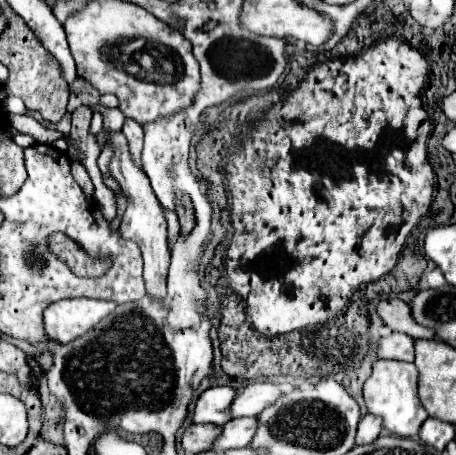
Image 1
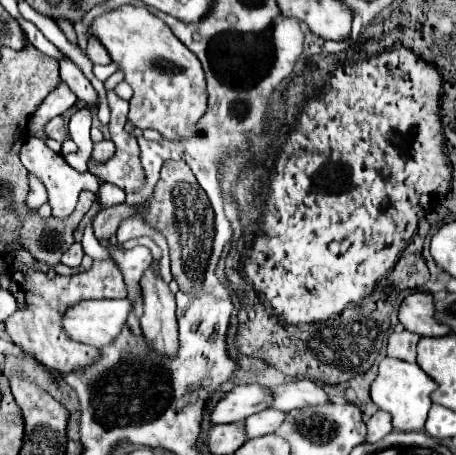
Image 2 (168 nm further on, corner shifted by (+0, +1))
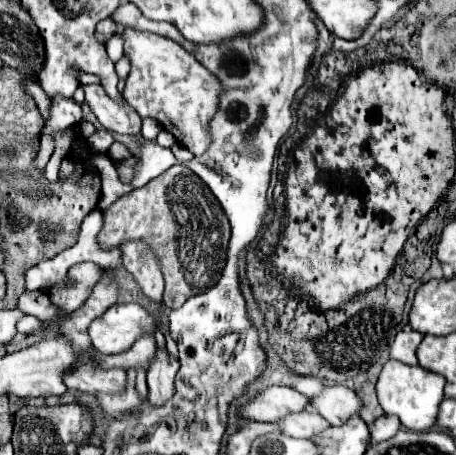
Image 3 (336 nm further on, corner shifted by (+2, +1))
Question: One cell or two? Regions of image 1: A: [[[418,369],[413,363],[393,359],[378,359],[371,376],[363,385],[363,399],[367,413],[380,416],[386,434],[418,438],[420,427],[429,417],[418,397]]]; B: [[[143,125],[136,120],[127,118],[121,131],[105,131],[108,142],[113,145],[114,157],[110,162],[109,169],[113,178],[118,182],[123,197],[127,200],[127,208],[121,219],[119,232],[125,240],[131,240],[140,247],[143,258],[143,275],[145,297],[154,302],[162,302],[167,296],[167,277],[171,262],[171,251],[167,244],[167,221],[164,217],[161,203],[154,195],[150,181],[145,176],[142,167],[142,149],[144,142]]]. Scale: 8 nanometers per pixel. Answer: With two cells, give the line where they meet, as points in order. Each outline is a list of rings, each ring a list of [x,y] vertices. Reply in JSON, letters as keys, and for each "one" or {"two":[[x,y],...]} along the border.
{"A":"one","B":{"two":[[122,131],[127,142],[130,157],[142,169]]}}

